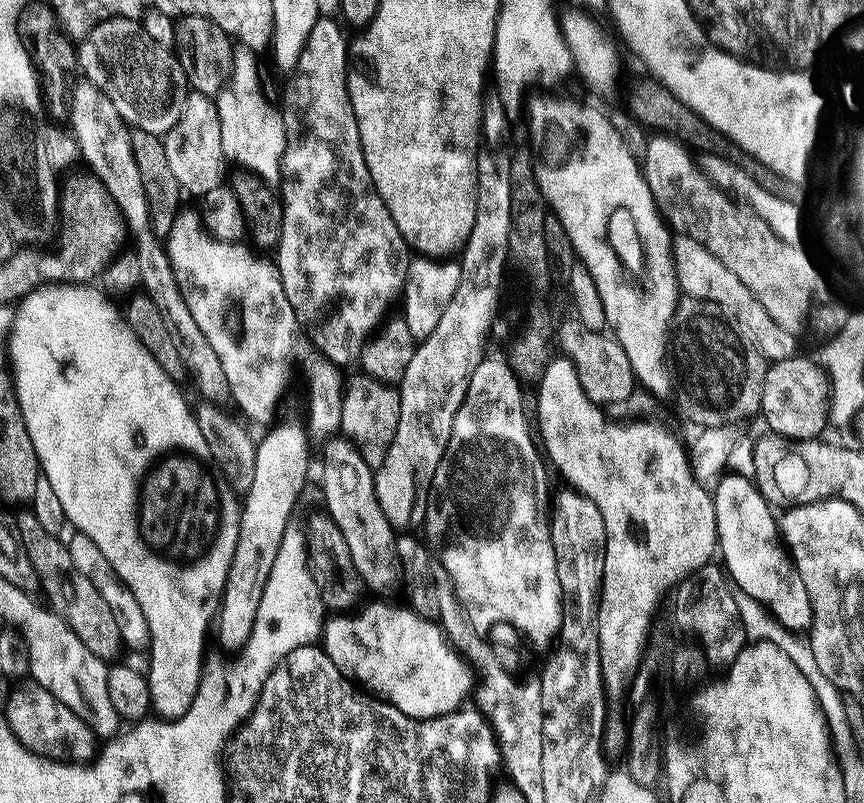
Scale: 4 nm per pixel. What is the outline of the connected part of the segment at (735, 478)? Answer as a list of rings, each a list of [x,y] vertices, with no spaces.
[[[736,472],[721,475],[714,486],[712,501],[716,515],[718,556],[729,581],[767,608],[773,619],[789,633],[811,629],[810,598],[791,555],[778,539],[778,520],[768,500],[751,479]]]

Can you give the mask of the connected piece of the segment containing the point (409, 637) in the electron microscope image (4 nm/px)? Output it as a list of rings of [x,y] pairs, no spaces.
[[[376,600],[373,602],[373,604],[366,605],[361,612],[354,613],[353,616],[346,616],[350,614],[329,615],[322,624],[322,640],[324,638],[324,641],[322,641],[322,647],[324,653],[328,655],[328,657],[330,657],[330,659],[334,662],[334,666],[338,666],[341,672],[351,677],[351,679],[355,681],[355,683],[359,685],[361,689],[367,690],[369,693],[371,693],[371,695],[379,699],[388,701],[388,703],[395,706],[395,708],[398,710],[402,710],[402,714],[406,714],[415,720],[430,720],[445,717],[456,709],[459,709],[461,705],[467,701],[464,700],[467,698],[467,696],[469,699],[470,693],[474,688],[473,669],[469,667],[464,657],[462,657],[460,653],[448,643],[444,637],[443,629],[435,619],[426,616],[420,616],[418,613],[412,611],[411,607],[405,606],[403,603],[401,604],[402,605],[387,604],[387,602],[384,600]]]

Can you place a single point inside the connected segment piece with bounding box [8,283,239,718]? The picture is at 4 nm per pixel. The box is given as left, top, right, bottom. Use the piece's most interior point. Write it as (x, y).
(121, 449)

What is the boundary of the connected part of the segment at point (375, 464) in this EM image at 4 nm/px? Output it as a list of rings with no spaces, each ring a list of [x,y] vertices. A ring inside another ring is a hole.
[[[355,374],[348,380],[348,385],[343,385],[340,398],[340,414],[338,428],[348,441],[356,447],[358,454],[362,454],[362,462],[372,469],[378,469],[386,462],[386,454],[394,442],[394,434],[398,430],[398,414],[400,413],[400,393],[393,385],[383,384],[373,376]]]

